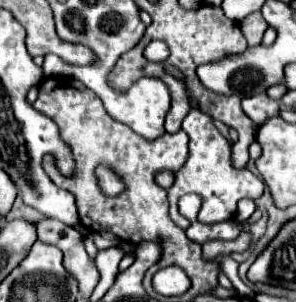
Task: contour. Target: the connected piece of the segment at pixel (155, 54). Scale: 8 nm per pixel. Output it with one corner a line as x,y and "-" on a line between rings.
152,41
152,43
146,47
144,55
146,55
146,59
150,59
150,61
166,61
168,55
170,55
170,51
168,51
166,43
162,43
162,41

